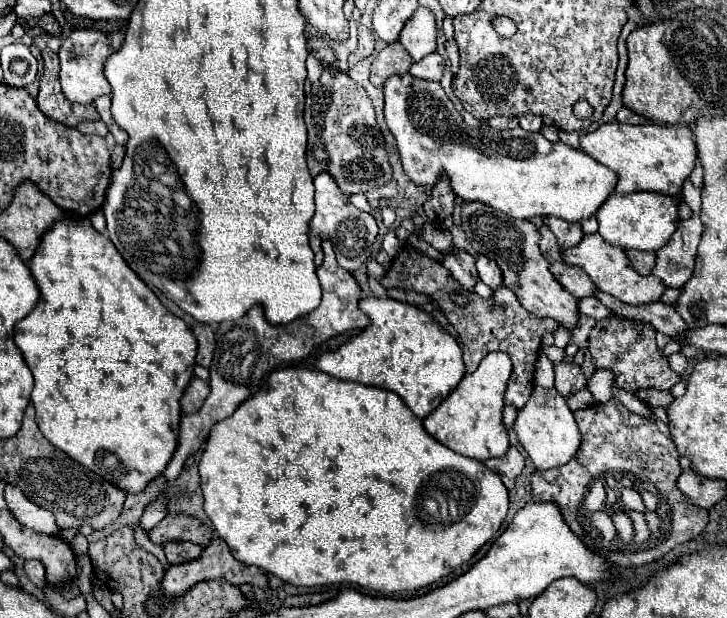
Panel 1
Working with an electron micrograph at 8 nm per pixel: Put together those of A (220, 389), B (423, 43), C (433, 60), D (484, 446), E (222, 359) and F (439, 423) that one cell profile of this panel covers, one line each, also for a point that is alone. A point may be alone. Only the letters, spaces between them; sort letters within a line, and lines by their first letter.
A E
B
C
D F

